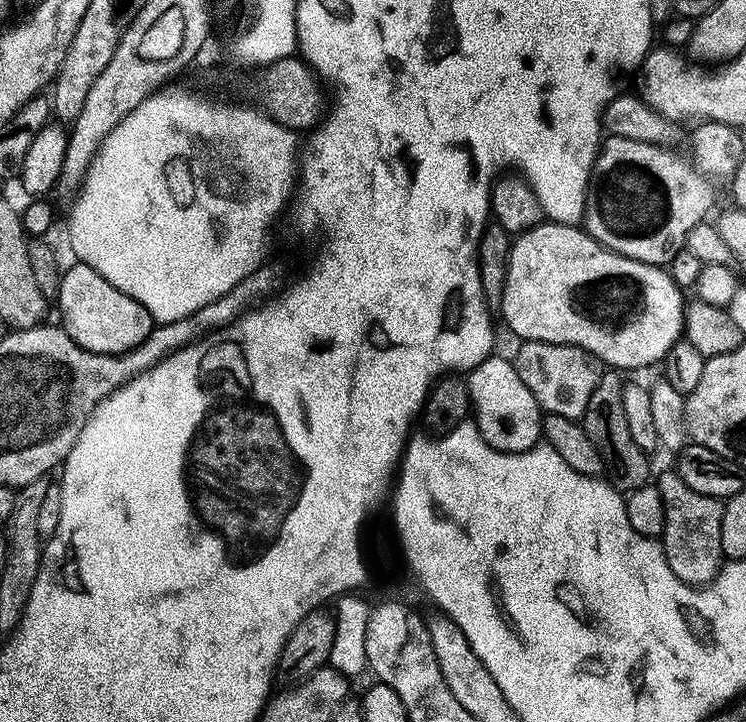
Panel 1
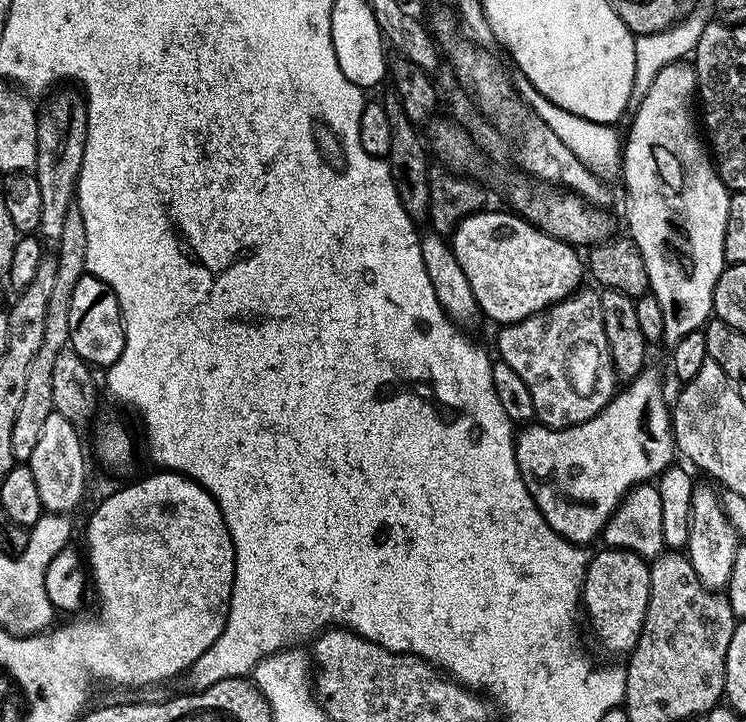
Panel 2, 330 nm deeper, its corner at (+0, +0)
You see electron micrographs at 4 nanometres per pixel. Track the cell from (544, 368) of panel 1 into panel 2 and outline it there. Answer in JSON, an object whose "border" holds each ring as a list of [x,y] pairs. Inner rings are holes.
{"border":[[[581,287],[543,312],[517,324],[505,324],[499,331],[499,359],[526,382],[539,423],[549,428],[569,428],[586,422],[598,415],[617,391],[618,377],[602,326],[599,291]]]}

